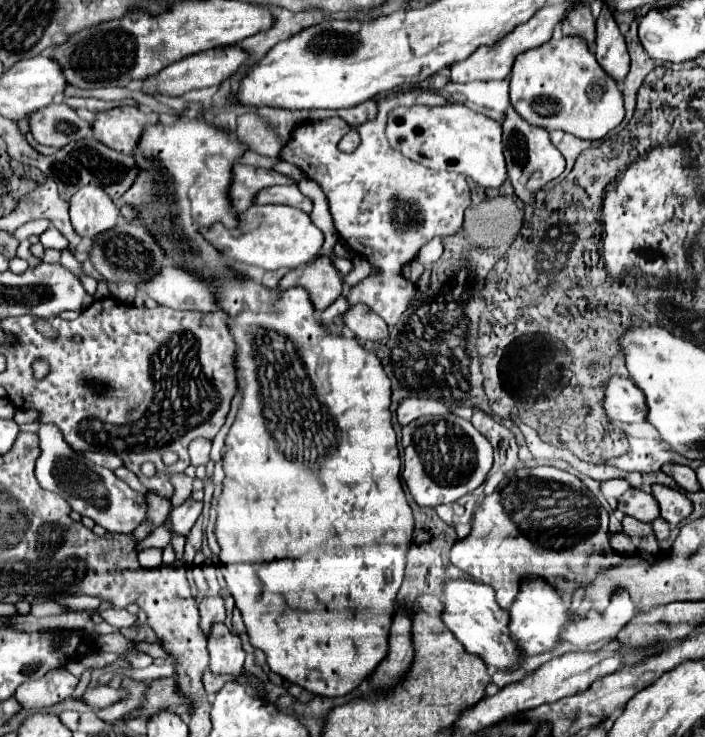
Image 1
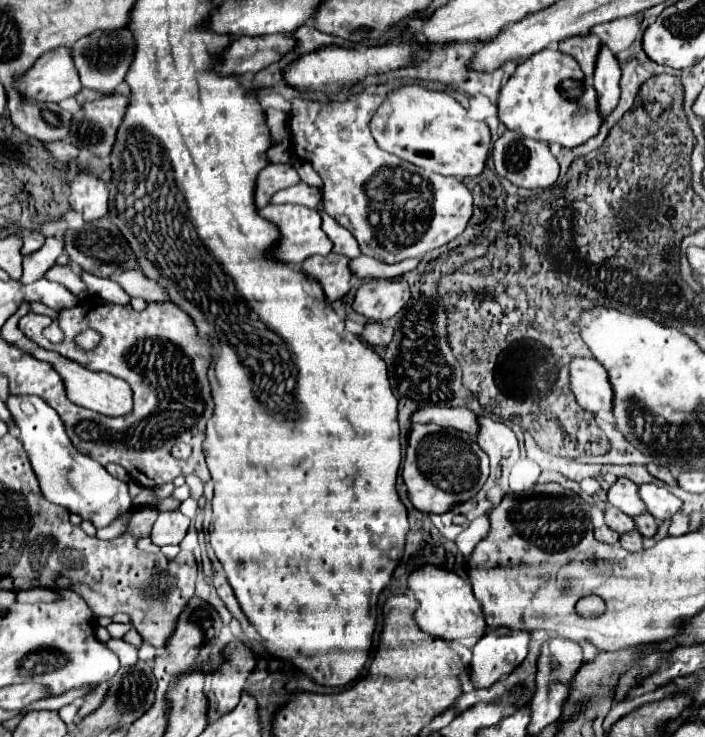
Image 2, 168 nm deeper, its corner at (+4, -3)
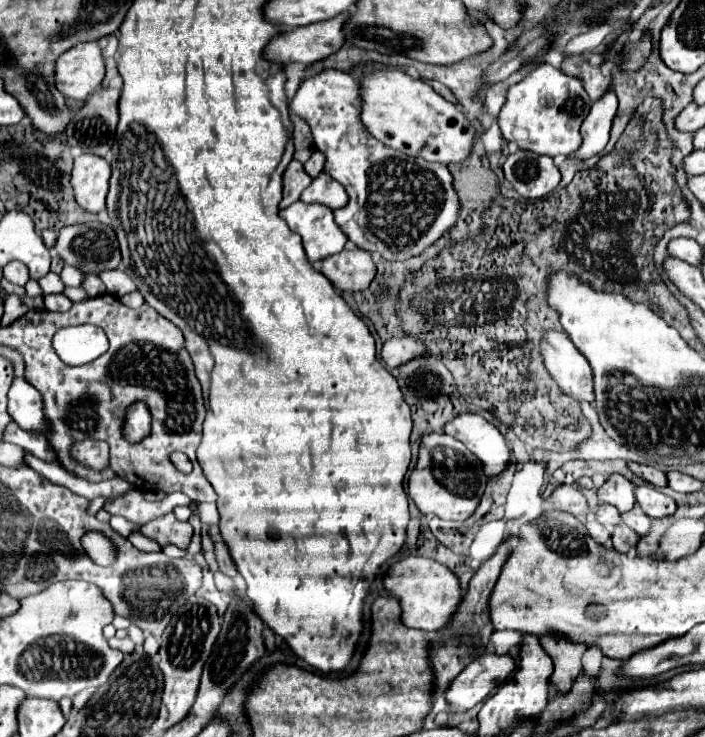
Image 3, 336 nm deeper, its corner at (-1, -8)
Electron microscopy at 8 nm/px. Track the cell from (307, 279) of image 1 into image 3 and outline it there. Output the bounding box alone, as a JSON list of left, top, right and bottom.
[323,250,375,292]

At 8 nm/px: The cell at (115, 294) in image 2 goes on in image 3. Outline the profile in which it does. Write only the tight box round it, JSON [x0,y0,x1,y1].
[59,264,83,286]

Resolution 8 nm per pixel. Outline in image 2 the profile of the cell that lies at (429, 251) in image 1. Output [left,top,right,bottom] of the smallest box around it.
[350,255,420,279]

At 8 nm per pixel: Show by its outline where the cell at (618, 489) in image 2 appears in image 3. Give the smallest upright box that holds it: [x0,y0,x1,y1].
[597,474,635,512]

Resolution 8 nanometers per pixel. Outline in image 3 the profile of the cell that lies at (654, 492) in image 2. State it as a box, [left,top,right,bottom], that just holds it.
[635,486,677,518]

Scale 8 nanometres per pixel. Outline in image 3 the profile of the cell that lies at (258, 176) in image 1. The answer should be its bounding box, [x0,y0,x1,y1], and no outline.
[281,160,311,208]

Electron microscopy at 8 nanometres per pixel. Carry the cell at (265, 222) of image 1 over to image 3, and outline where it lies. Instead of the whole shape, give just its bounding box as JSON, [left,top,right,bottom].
[279,202,347,262]

